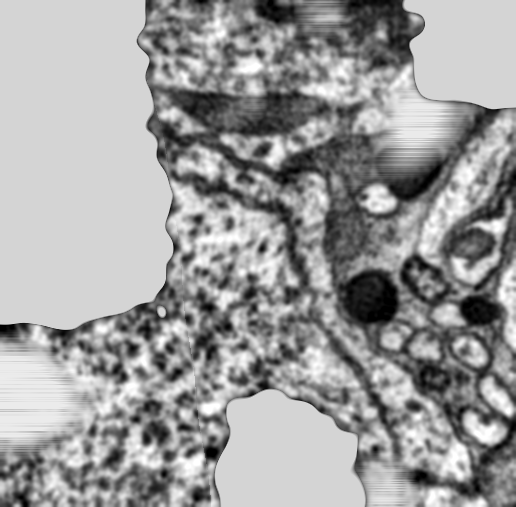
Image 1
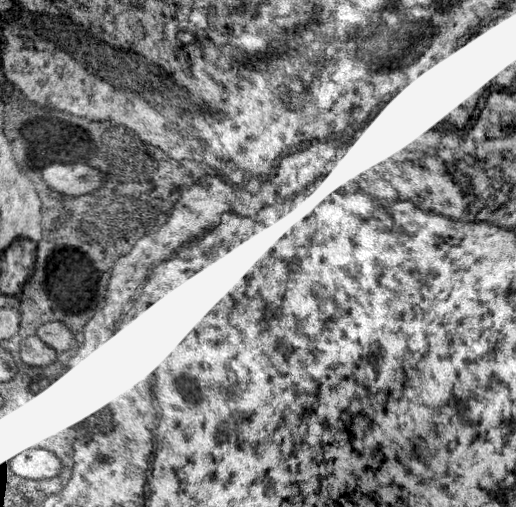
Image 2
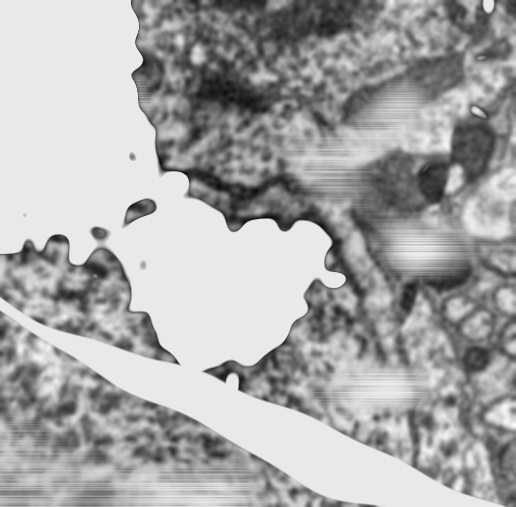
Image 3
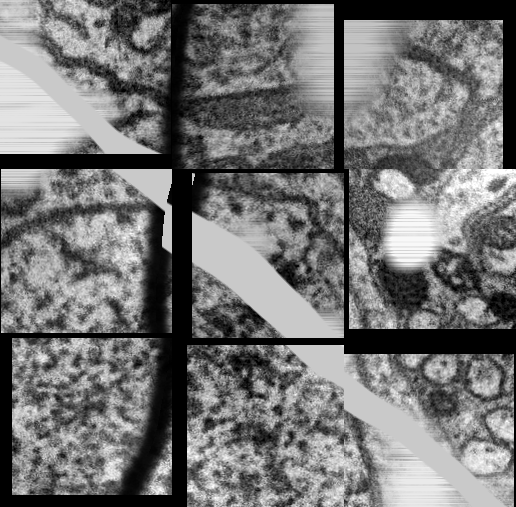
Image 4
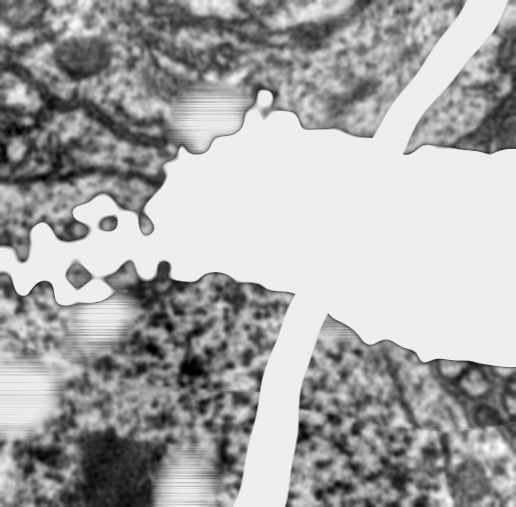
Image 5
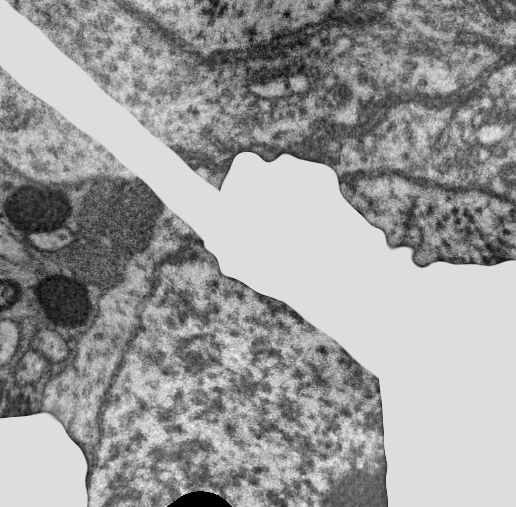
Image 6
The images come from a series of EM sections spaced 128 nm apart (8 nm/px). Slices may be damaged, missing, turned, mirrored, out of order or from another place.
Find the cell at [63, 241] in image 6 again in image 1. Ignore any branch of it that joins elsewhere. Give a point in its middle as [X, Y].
[378, 199]

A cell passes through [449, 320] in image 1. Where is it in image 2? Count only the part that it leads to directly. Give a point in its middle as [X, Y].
[3, 324]

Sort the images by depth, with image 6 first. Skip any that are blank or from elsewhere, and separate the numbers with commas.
6, 5, 3, 2, 4, 1

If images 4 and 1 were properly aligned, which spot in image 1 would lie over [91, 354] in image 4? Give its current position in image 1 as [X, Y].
[70, 369]

